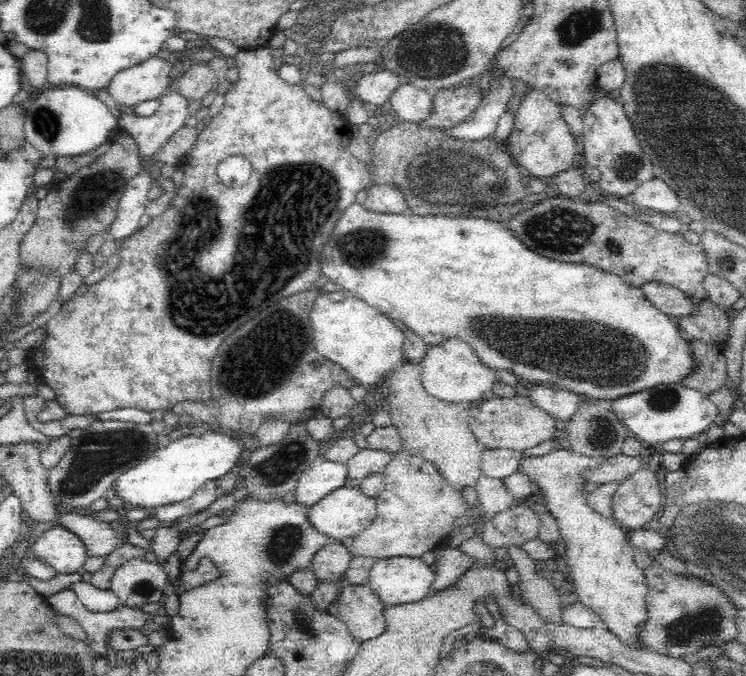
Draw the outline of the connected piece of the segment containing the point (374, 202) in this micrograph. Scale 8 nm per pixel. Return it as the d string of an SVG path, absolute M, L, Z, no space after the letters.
M373 184L367 188L367 199L363 202L366 210L378 214L404 214L412 215L411 208L403 199L402 193L395 184Z

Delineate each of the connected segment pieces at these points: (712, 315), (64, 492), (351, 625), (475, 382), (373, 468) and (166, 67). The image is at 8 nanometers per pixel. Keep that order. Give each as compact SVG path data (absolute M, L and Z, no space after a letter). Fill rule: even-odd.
M706 298L699 307L699 312L696 316L681 316L680 318L674 318L677 327L679 328L682 338L688 341L694 339L700 339L710 343L710 345L716 345L723 352L723 346L727 344L727 334L730 326L730 320L726 315L726 311L720 310L710 299Z
M101 419L92 422L82 437L72 438L71 448L54 468L48 470L49 492L58 505L58 511L64 514L75 507L90 507L94 501L107 496L111 492L116 478L120 478L124 471L130 470L158 449L156 434L150 427L150 423L137 424L120 420L103 421Z
M345 581L340 588L336 604L336 618L344 622L350 635L356 637L358 644L385 632L383 612L386 606L367 582L355 585Z
M458 337L448 338L436 346L431 346L420 362L421 383L424 390L438 400L475 405L484 392L493 390L498 382L496 369L488 368L475 353L475 350Z
M370 447L358 450L345 464L348 467L348 477L352 480L366 479L369 475L382 473L392 460L392 453L377 451Z
M164 54L150 58L140 65L122 70L114 76L106 90L112 95L118 105L136 106L137 104L162 97L171 89L170 72L172 64L167 62Z

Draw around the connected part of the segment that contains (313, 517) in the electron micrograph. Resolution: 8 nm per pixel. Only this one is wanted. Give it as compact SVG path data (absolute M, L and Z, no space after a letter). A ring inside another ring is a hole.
M345 485L310 507L307 516L317 532L341 542L343 538L358 536L372 524L377 516L377 503L375 498L364 495L359 487Z

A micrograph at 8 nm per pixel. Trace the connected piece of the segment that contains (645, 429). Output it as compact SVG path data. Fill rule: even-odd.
M666 383L612 401L612 412L645 448L667 440L702 438L718 416L718 408L699 390L678 383Z

